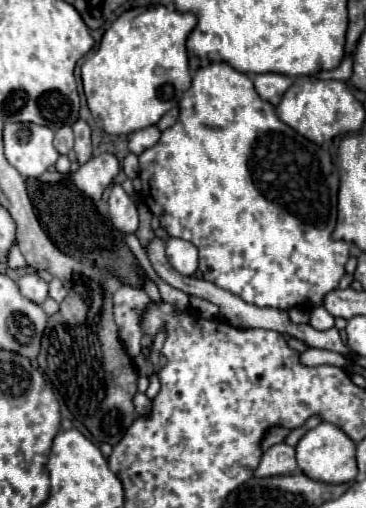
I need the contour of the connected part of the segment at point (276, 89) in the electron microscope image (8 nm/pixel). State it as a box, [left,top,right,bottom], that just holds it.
[253,74,293,106]

